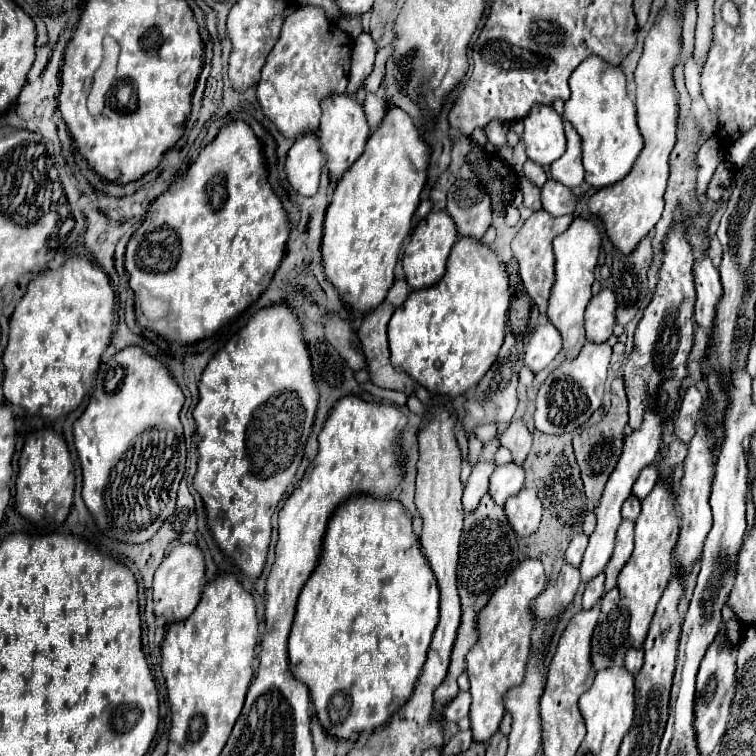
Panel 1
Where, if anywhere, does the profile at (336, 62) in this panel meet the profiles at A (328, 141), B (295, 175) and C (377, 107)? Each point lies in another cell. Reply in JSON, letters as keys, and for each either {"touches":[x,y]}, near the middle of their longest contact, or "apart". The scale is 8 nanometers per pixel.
{"A":{"touches":[321,108]},"B":{"touches":[306,134]},"C":"apart"}

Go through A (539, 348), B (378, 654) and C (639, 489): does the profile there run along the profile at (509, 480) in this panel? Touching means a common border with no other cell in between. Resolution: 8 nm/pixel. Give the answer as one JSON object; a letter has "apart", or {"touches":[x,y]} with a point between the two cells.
{"A":"apart","B":"apart","C":"apart"}

